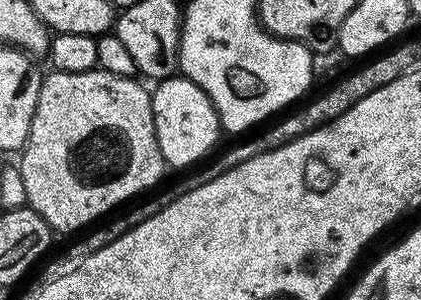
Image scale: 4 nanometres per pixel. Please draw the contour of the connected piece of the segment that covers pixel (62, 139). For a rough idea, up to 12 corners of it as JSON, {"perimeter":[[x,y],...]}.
{"perimeter":[[44,76],[26,204],[75,235],[164,180],[151,93]]}

